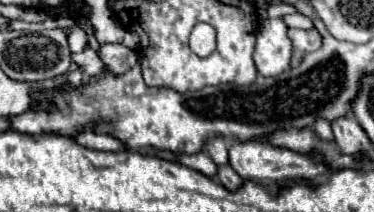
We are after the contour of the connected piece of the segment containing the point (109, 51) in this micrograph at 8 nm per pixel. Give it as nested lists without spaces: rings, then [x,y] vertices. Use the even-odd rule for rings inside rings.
[[[108,43],[108,45],[100,47],[100,59],[106,67],[110,67],[110,71],[126,73],[130,67],[134,67],[138,63],[138,53],[124,45]]]

